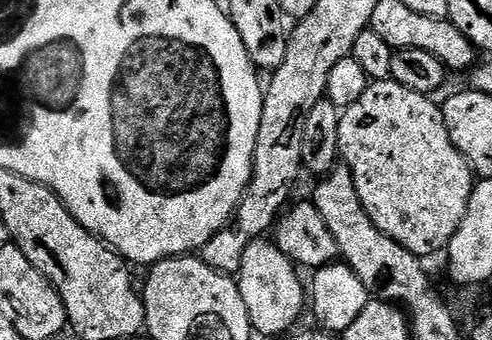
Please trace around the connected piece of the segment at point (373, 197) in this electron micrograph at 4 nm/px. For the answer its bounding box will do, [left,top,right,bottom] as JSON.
[338,81,474,259]

